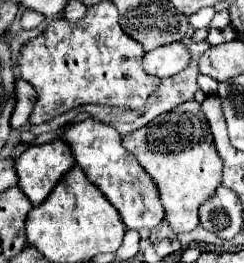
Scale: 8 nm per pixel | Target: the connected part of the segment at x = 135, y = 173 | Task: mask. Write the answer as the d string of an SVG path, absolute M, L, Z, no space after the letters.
M83 120L77 124L65 124L59 132L59 138L69 144L73 150L77 166L83 168L87 178L107 196L107 200L119 210L121 220L129 230L155 228L163 220L163 206L159 202L157 188L153 180L141 170L139 162L131 152L121 146L121 136L115 128L99 122L99 120Z

